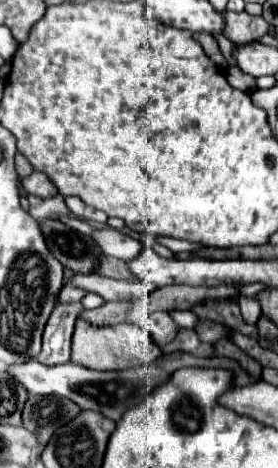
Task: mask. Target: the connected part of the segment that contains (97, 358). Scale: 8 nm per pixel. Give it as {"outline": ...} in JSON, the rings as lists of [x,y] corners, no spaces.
{"outline":[[[81,316],[77,318],[75,332],[73,332],[73,348],[71,348],[71,362],[95,368],[95,370],[123,370],[131,366],[151,364],[161,356],[159,346],[147,336],[149,332],[135,326],[135,324],[115,324],[115,326],[93,326],[85,322]]]}

